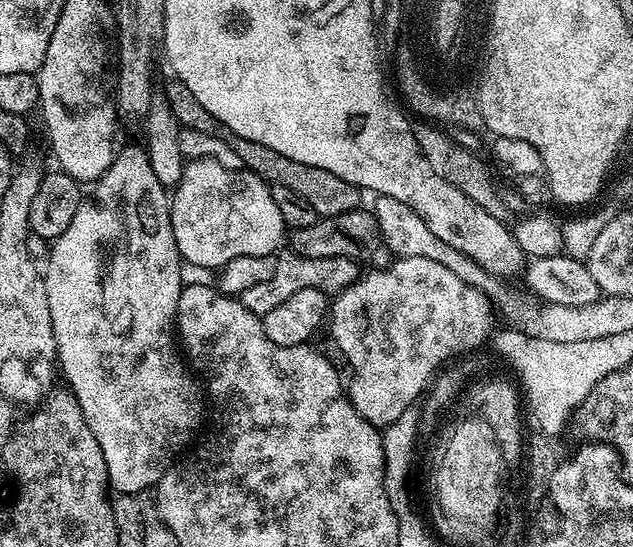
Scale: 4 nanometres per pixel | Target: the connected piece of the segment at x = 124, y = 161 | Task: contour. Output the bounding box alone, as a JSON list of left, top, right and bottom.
[44,147,203,494]

